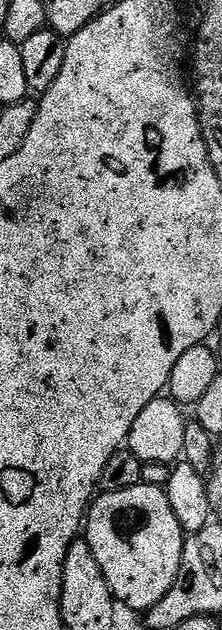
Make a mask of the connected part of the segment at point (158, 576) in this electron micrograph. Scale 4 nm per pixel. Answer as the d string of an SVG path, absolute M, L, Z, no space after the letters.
M136 485L127 487L127 491L111 491L101 493L89 506L87 524L83 529L83 539L95 551L95 559L111 587L114 598L122 606L129 609L148 611L171 591L181 574L181 560L185 546L186 533L179 527L179 519L175 519L175 511L171 511L171 503L167 499L164 488L159 485Z

